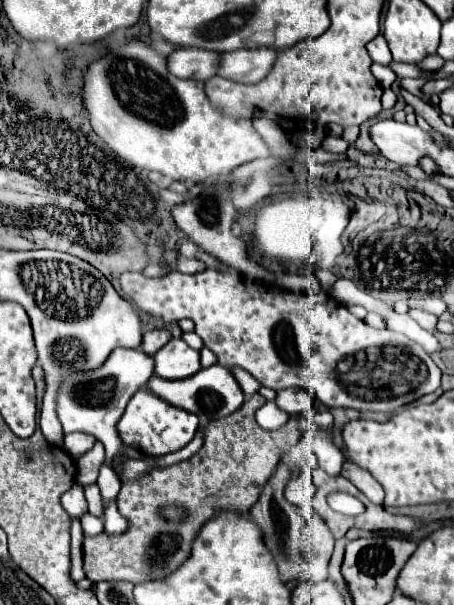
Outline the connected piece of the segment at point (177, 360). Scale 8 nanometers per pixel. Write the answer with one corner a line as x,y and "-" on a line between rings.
170,339
156,355
156,369
154,373
162,379
186,379
186,377
192,377
194,373
200,371
200,353
190,349
182,339

